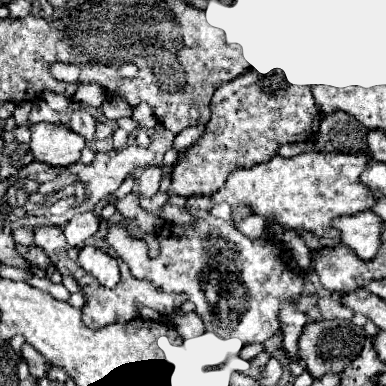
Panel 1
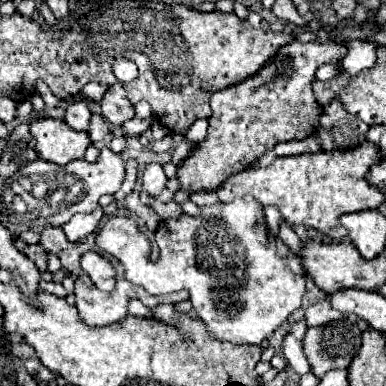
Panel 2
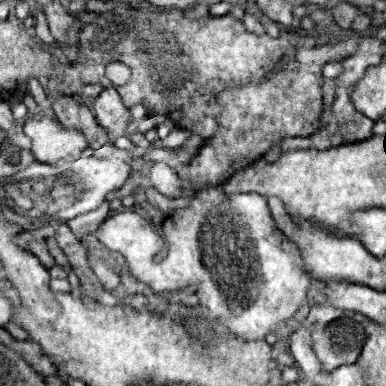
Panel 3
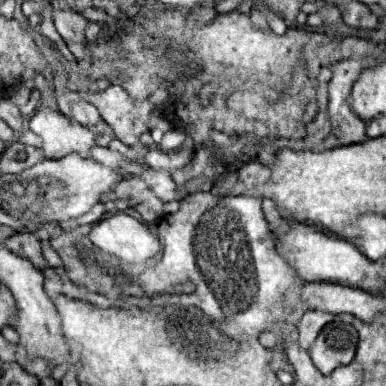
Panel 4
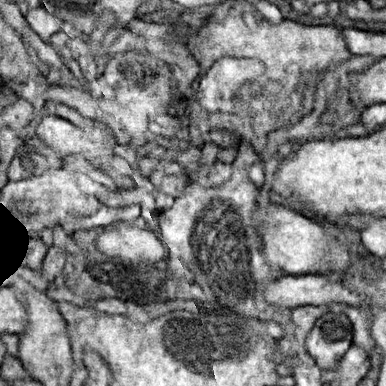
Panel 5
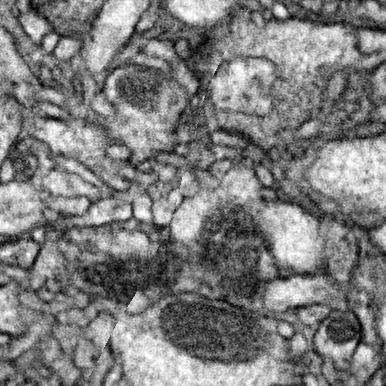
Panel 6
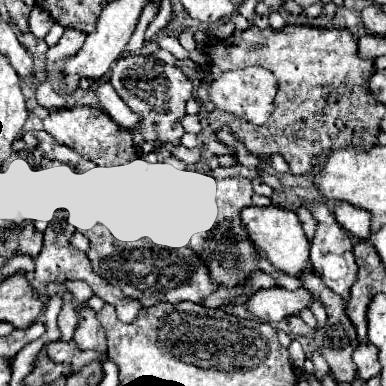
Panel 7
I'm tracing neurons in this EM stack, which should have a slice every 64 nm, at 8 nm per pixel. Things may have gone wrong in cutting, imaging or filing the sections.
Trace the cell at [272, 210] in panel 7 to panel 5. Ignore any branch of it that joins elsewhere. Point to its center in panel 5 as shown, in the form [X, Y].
[297, 244]

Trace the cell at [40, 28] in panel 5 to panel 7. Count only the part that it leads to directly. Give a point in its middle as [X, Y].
[41, 22]

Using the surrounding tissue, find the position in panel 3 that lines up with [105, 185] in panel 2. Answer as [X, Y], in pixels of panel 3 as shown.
[111, 182]

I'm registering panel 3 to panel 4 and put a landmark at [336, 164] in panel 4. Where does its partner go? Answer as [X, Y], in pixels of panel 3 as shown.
[342, 161]

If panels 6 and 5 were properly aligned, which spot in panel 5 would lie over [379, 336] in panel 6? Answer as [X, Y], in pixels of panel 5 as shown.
[370, 336]

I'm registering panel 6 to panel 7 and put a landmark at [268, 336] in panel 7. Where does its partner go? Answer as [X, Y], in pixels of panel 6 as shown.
[273, 328]

